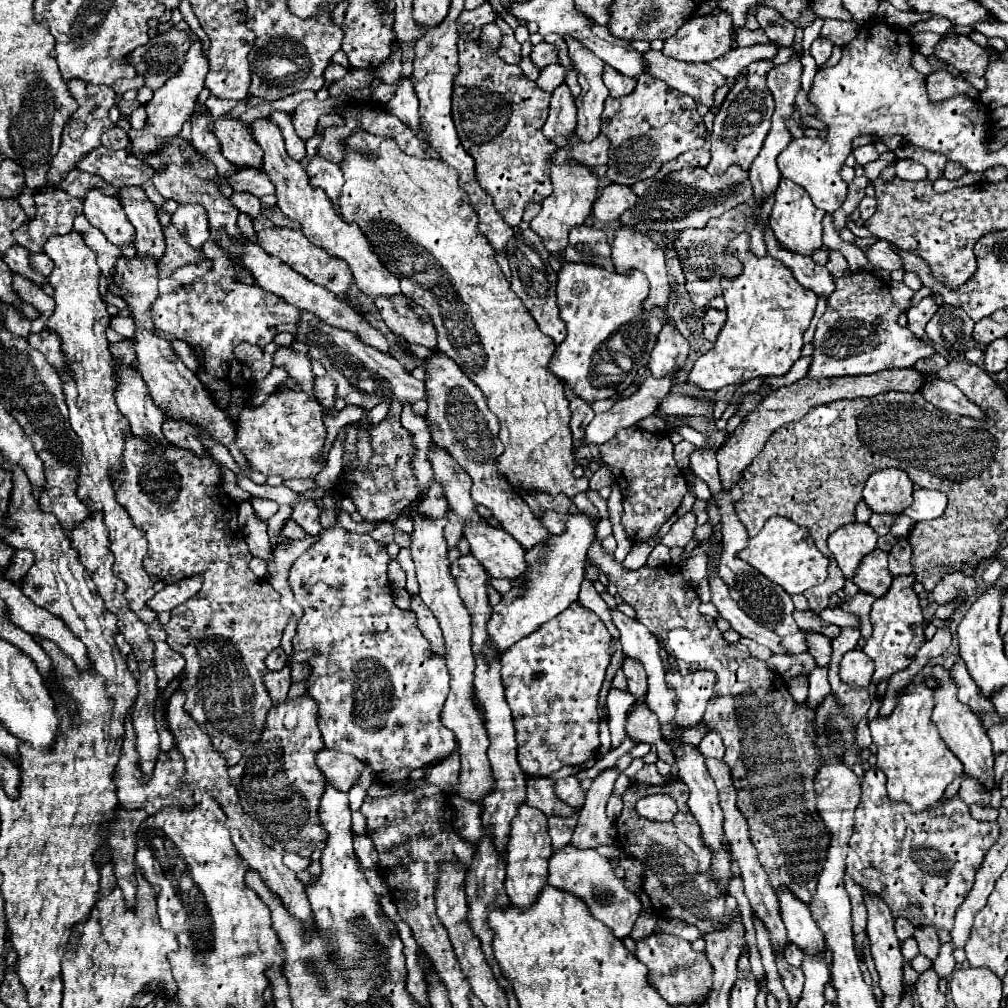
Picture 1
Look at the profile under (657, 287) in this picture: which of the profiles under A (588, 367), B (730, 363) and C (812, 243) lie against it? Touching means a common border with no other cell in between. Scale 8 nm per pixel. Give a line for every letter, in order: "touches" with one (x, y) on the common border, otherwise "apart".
A: touches (648, 291)
B: apart
C: apart

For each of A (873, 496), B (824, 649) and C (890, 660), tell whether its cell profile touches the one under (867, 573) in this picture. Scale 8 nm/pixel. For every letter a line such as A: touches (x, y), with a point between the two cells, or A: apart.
A: apart
B: apart
C: touches (887, 590)

